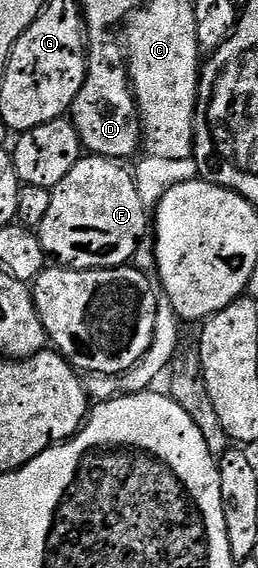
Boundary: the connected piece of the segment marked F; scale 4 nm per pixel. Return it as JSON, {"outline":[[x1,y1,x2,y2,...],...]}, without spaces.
{"outline":[[83,156,53,190,51,209,36,232,47,254,58,260,55,262,71,269,121,269,133,262,130,260,137,255,142,236,148,233,148,202,136,187,135,174,122,165,125,164,113,157]]}

